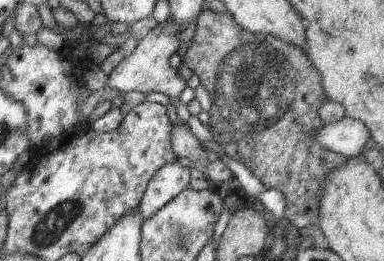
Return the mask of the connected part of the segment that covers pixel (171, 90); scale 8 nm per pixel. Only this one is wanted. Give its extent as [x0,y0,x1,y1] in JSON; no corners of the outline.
[105,17,191,125]

